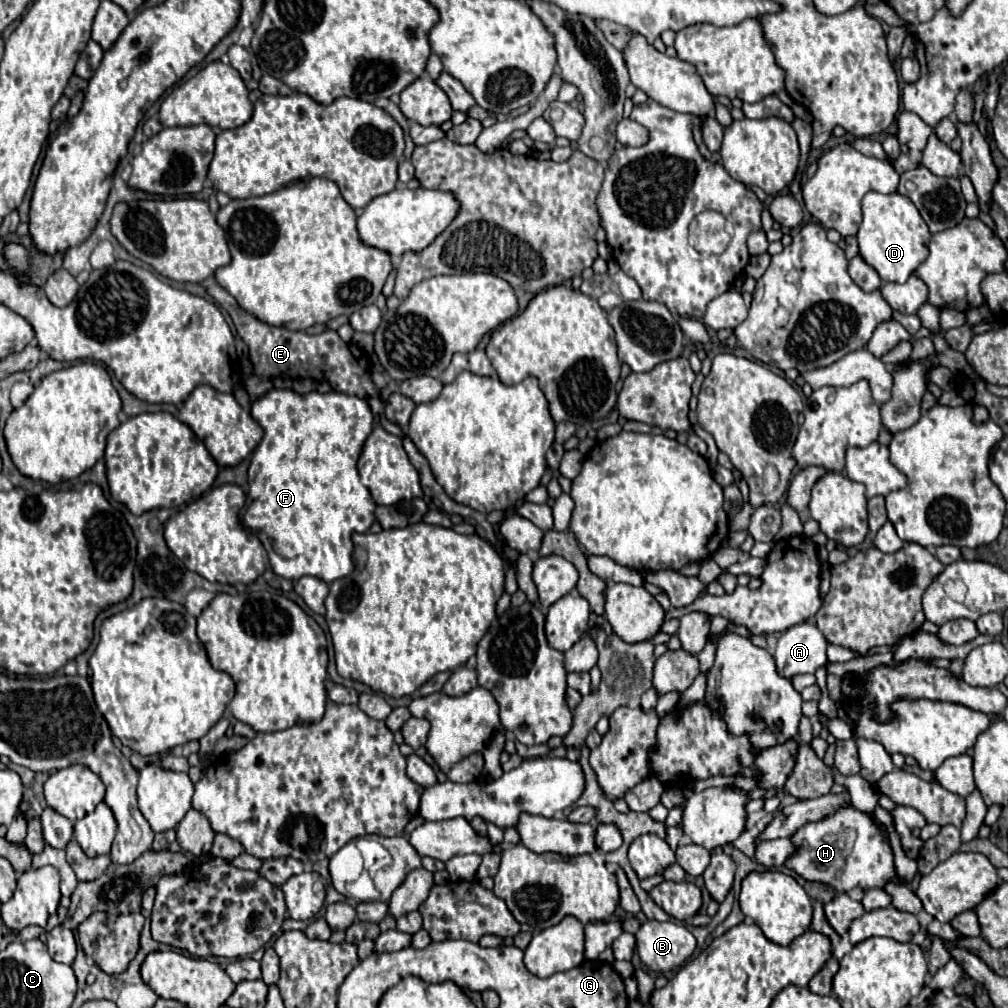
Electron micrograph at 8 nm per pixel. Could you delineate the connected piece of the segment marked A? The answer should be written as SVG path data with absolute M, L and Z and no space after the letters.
M798 623L784 631L776 643L774 659L784 677L794 677L798 673L814 673L828 665L826 657L828 641L824 633L812 623Z

